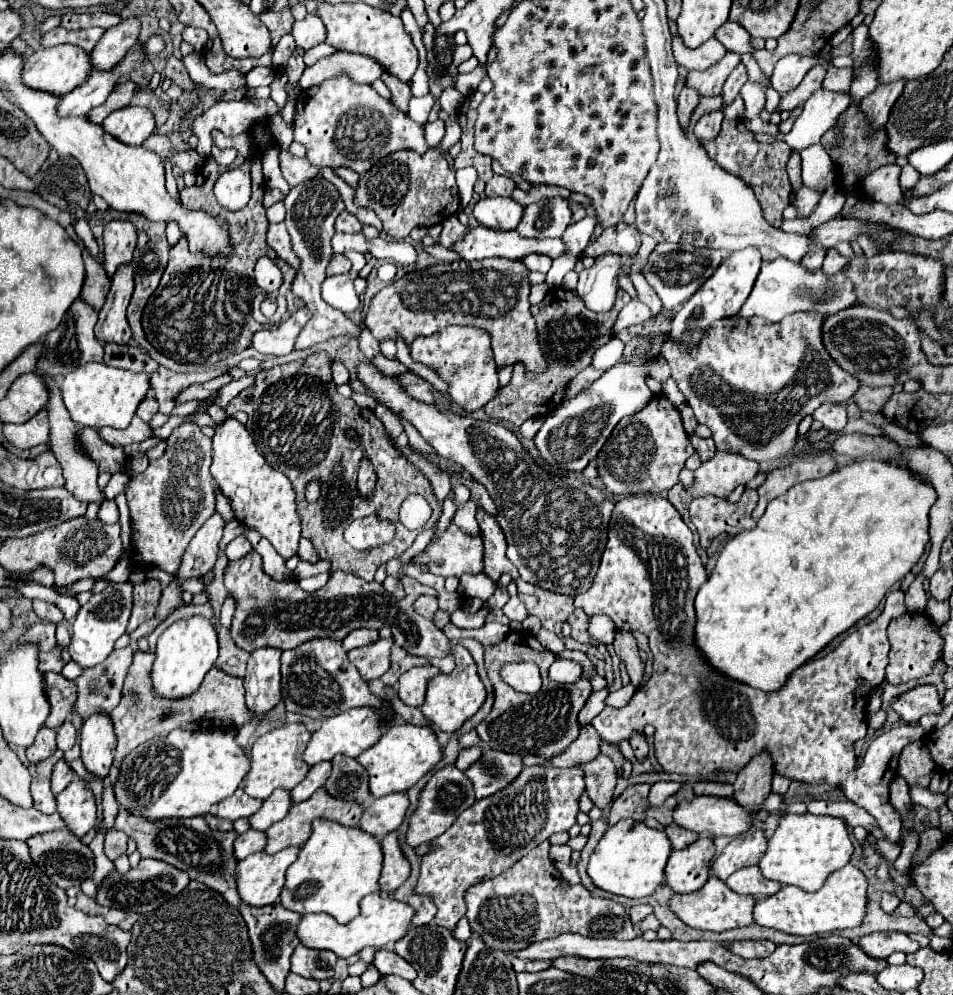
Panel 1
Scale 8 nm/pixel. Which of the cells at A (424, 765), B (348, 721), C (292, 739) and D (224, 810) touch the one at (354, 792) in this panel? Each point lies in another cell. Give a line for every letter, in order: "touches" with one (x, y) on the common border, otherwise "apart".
A: touches (367, 775)
B: touches (343, 755)
C: apart
D: apart

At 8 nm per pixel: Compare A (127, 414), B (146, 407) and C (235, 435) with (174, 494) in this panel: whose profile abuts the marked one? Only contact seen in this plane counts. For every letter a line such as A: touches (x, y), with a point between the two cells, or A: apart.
A: apart
B: apart
C: touches (210, 465)

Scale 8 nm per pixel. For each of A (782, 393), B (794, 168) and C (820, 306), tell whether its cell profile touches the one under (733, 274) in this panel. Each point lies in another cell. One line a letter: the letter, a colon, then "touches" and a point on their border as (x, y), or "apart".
A: touches (709, 327)
B: apart
C: touches (751, 290)

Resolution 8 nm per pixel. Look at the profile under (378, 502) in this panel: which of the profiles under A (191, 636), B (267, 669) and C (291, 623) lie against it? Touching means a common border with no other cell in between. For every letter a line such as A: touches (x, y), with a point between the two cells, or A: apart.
A: apart
B: apart
C: touches (367, 580)

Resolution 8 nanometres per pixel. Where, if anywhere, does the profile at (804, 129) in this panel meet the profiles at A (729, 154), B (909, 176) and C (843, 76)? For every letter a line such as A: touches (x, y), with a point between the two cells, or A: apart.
A: touches (773, 142)
B: apart
C: touches (835, 91)

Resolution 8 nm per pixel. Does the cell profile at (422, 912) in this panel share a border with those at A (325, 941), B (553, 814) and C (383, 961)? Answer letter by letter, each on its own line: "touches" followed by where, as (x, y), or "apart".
A: touches (414, 912)
B: touches (430, 900)
C: apart

